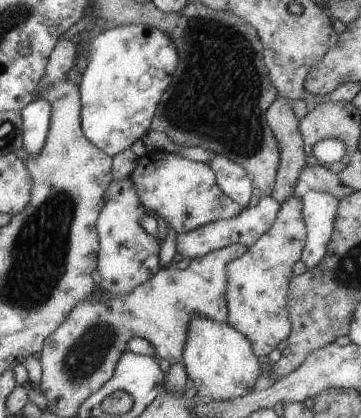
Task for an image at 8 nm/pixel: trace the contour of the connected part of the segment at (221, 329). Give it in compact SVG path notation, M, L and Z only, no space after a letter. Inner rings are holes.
M195 315L189 322L180 364L196 397L206 395L215 401L227 401L246 395L252 391L260 375L258 361L249 339L233 326Z

